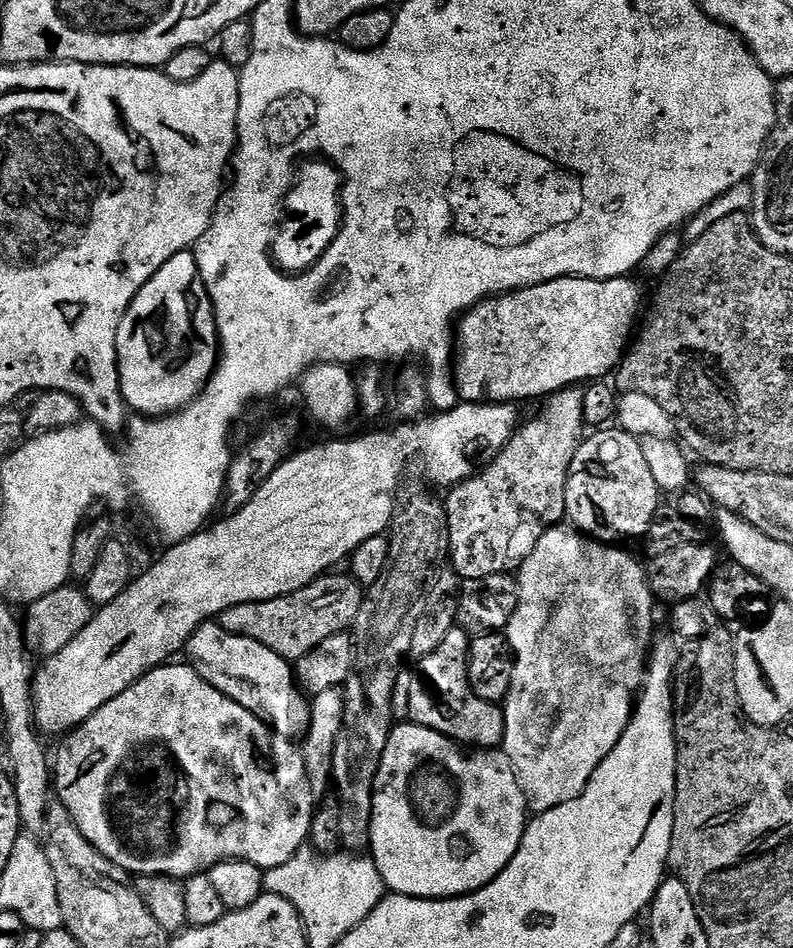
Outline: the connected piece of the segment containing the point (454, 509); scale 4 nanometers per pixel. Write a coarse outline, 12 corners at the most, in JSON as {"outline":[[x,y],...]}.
{"outline":[[584,388],[553,392],[449,491],[448,556],[519,569],[565,519]]}

